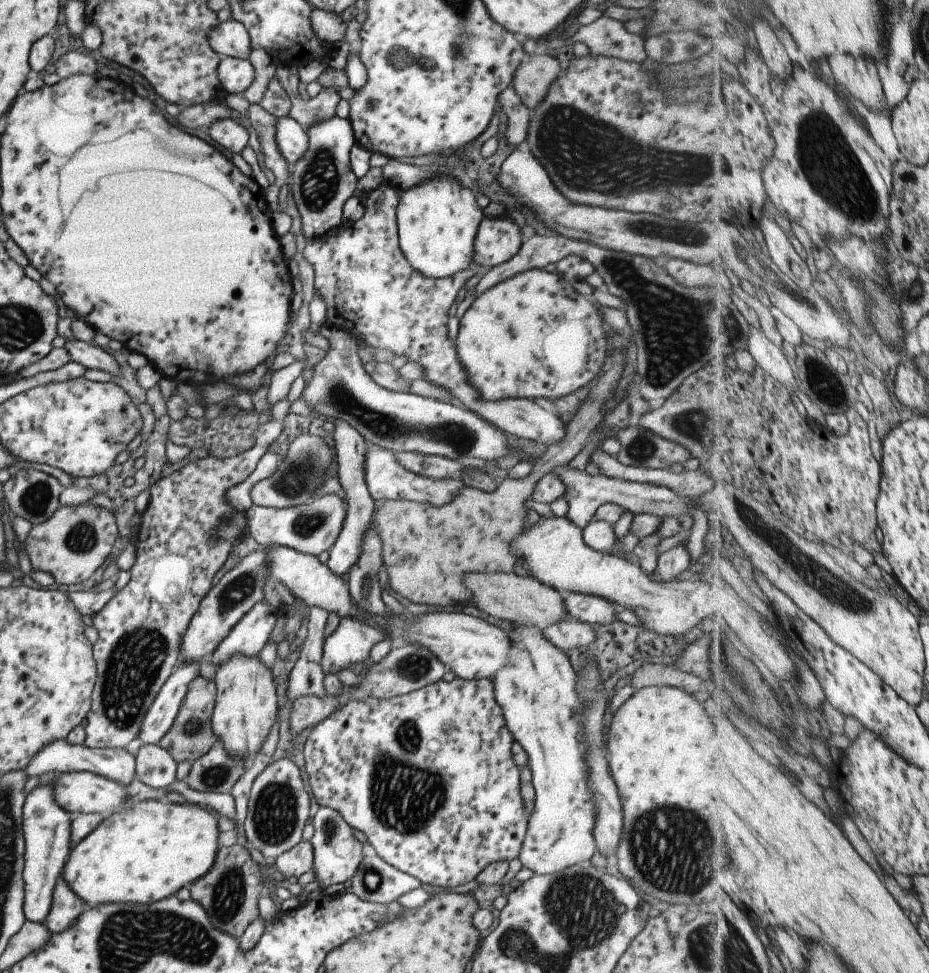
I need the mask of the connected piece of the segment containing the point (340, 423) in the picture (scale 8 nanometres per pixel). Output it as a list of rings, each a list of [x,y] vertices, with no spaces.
[[[336,420],[334,434],[333,434],[333,448],[335,449],[335,461],[337,464],[338,482],[340,486],[344,488],[345,494],[345,507],[346,518],[344,518],[344,524],[342,524],[342,530],[338,534],[338,538],[334,541],[332,548],[330,549],[330,556],[325,563],[330,569],[332,574],[336,576],[342,576],[346,574],[360,558],[362,554],[362,540],[364,540],[364,534],[370,526],[370,522],[373,522],[374,512],[374,499],[368,492],[368,487],[365,481],[364,474],[364,458],[366,458],[366,451],[368,442],[353,426],[350,426],[348,422],[344,420]]]

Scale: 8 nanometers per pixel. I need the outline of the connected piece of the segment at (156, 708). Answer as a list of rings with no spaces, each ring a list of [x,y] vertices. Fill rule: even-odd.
[[[184,662],[181,667],[177,665],[146,712],[146,718],[136,736],[141,740],[142,746],[158,745],[161,738],[170,730],[188,692],[188,684],[198,674],[200,670],[197,662]]]

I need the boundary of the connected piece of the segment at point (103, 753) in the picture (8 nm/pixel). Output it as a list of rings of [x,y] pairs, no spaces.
[[[67,739],[56,740],[56,742],[50,742],[46,744],[34,758],[32,762],[25,767],[27,781],[30,782],[40,774],[45,772],[74,772],[74,771],[86,771],[92,774],[102,776],[102,778],[110,778],[118,784],[122,784],[124,788],[135,780],[135,757],[126,749],[120,748],[86,748],[82,745],[70,744]]]

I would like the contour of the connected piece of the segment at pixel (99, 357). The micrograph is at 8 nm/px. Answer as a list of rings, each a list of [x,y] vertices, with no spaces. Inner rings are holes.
[[[66,339],[64,348],[68,350],[72,361],[82,364],[84,368],[97,368],[112,376],[112,379],[118,378],[121,373],[121,366],[118,365],[112,355],[101,347],[95,345],[94,342],[83,342],[79,339]]]

